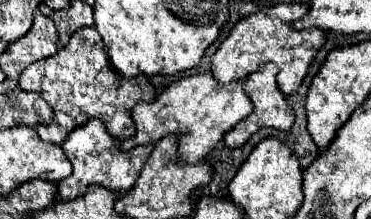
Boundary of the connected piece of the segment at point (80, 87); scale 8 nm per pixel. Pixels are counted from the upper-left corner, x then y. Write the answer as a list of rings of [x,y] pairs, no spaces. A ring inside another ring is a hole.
[[[95,27],[77,29],[69,43],[53,57],[43,59],[39,63],[29,65],[19,79],[19,87],[23,91],[39,93],[55,113],[53,123],[37,127],[37,133],[43,141],[63,145],[67,135],[87,123],[91,117],[99,117],[105,121],[107,131],[119,141],[129,139],[135,133],[135,123],[131,119],[131,111],[141,101],[153,101],[155,89],[147,81],[145,75],[123,77],[117,71],[111,71],[109,59],[105,55],[105,47],[101,35]]]

